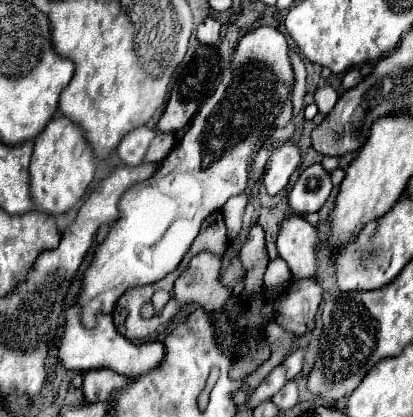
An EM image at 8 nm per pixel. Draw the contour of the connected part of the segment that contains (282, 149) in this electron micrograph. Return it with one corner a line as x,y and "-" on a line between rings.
289,139
277,147
271,147
271,157
265,165
263,185
267,187
269,195
277,195
287,183
291,173
301,161
301,149
299,143

